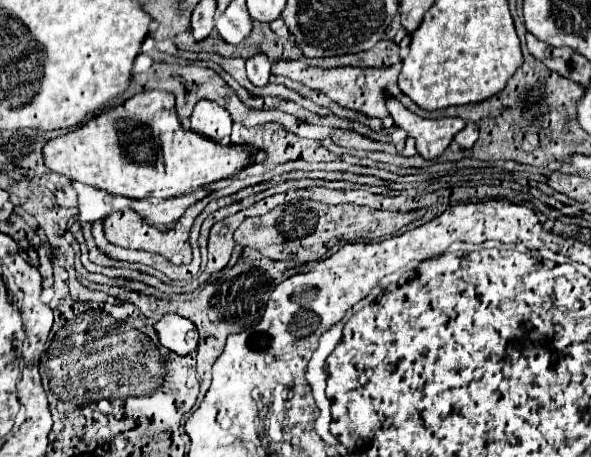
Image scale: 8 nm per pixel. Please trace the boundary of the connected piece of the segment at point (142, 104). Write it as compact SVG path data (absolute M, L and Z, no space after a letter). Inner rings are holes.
M159 90L135 94L127 102L103 110L75 130L45 144L43 162L51 172L125 198L189 194L241 172L255 154L253 146L247 144L221 146L197 132L185 132L177 120L173 94Z

